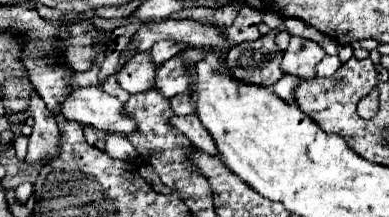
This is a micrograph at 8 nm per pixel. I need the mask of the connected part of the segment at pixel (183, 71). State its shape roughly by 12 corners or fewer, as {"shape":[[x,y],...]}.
{"shape":[[188,48],[156,72],[156,90],[166,98],[192,84],[202,48]]}

